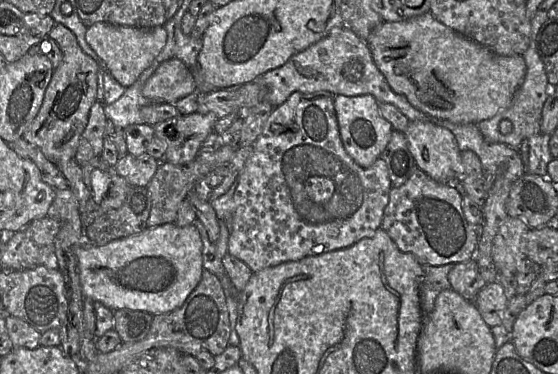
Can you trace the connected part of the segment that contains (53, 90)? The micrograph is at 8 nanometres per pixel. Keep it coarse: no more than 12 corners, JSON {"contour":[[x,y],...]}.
{"contour":[[56,23],[63,59],[22,138],[57,165],[75,157],[100,66]]}

